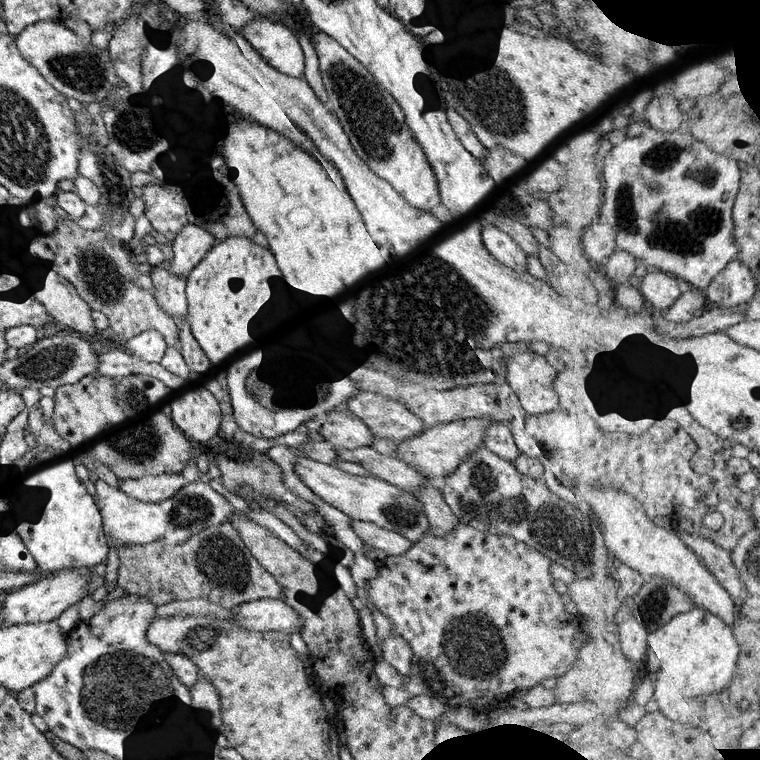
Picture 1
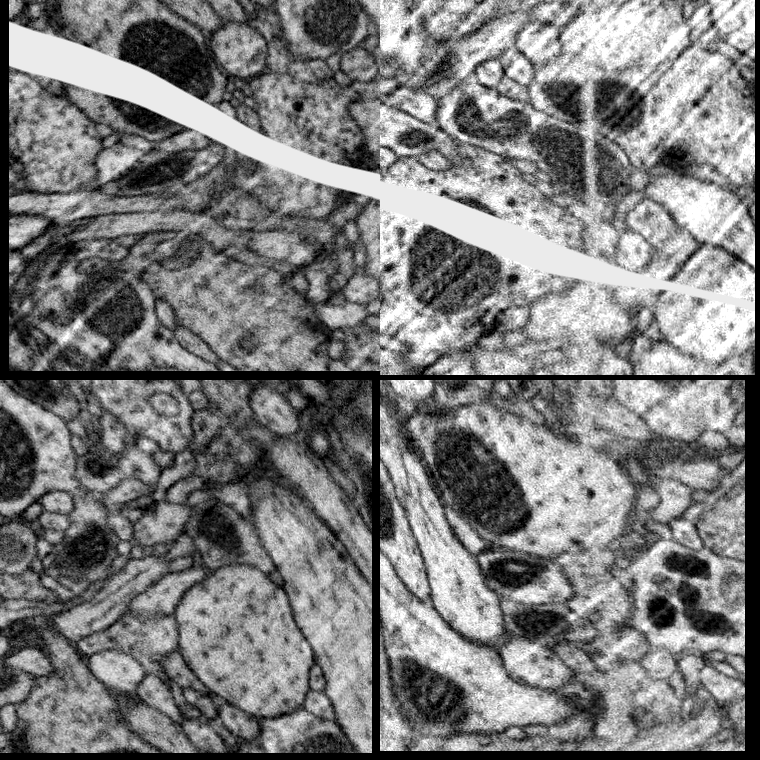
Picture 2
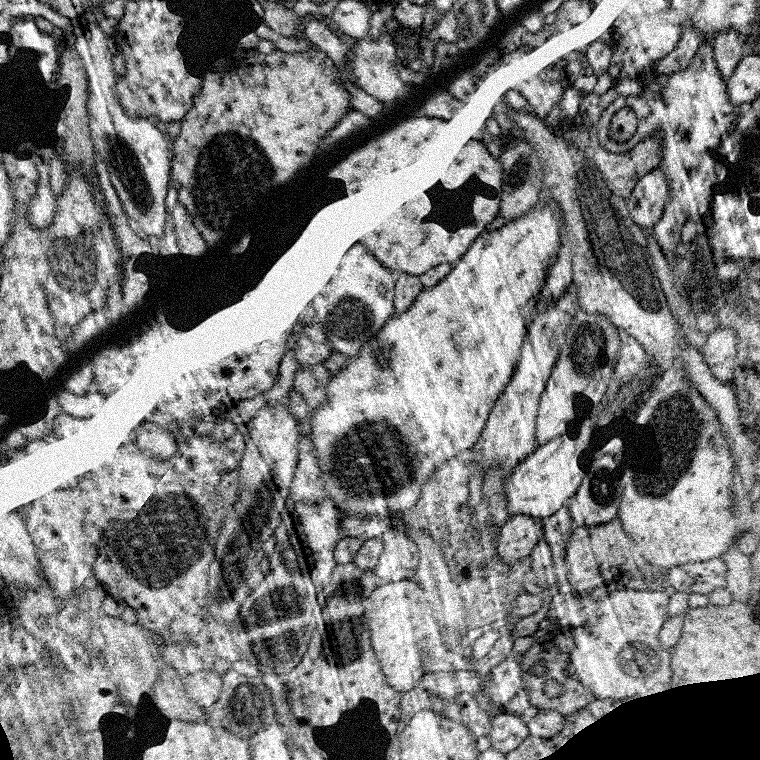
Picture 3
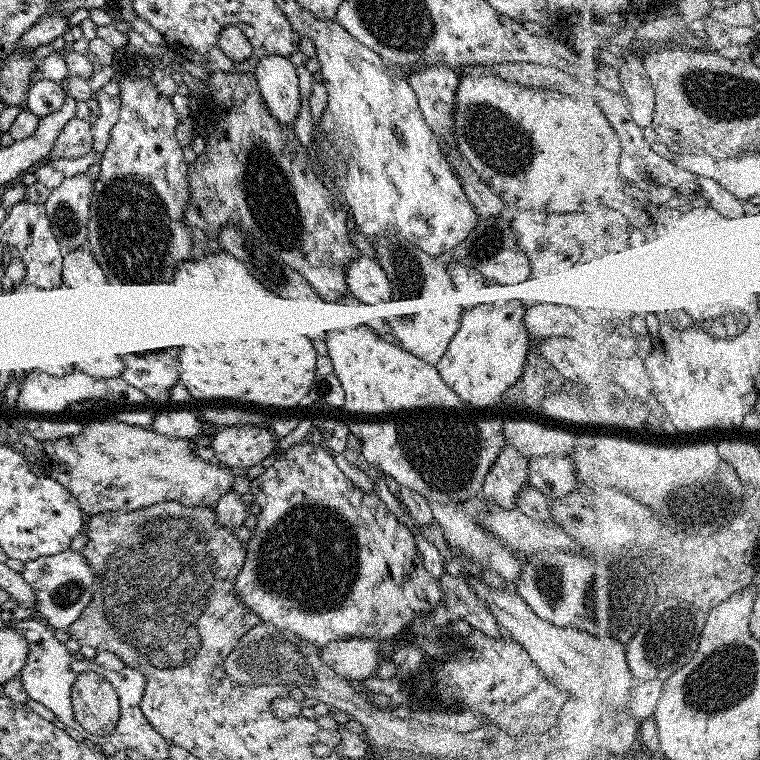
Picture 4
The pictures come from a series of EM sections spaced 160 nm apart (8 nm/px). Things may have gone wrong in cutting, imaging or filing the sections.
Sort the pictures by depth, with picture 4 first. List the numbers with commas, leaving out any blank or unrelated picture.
4, 3, 2, 1

